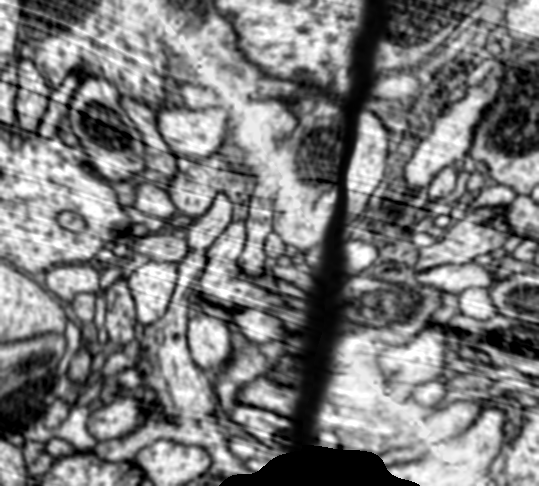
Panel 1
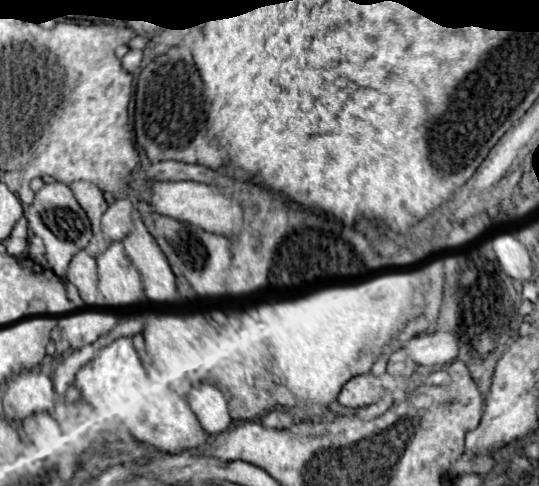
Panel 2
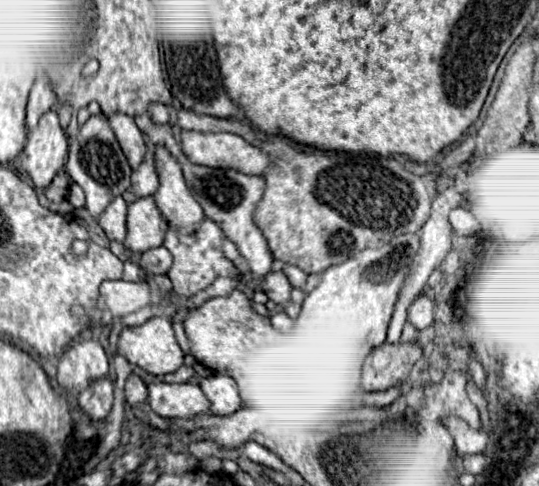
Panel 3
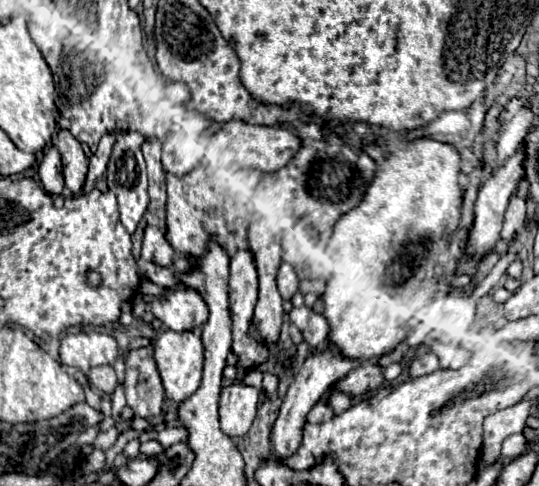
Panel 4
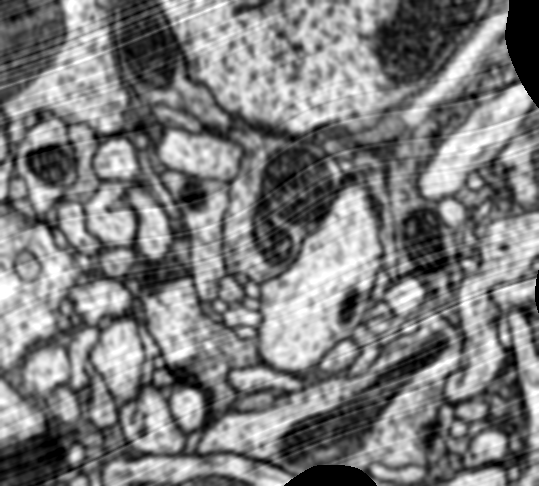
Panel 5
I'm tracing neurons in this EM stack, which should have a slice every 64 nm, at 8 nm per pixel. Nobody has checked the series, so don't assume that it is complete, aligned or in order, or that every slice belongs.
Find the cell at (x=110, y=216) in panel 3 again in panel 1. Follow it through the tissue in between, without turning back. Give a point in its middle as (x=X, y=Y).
(x=154, y=206)

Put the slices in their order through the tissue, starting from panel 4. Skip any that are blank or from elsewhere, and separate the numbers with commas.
4, 1, 5, 2, 3

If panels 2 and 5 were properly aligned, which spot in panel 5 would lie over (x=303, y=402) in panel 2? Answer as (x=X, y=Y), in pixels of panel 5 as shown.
(x=281, y=379)

